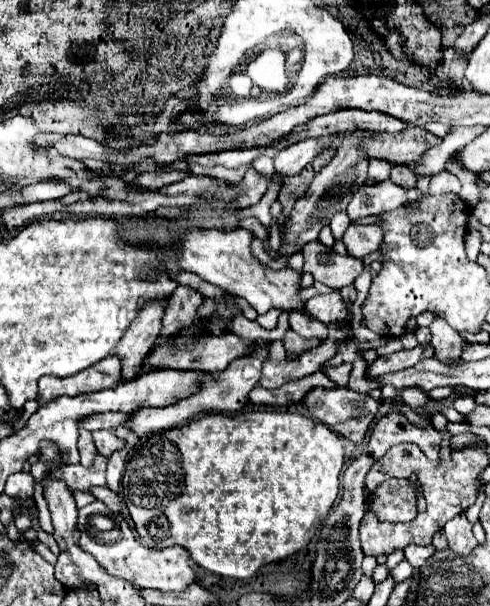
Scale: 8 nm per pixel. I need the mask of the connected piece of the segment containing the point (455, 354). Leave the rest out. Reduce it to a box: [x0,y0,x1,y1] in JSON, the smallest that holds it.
[429,317,463,361]

